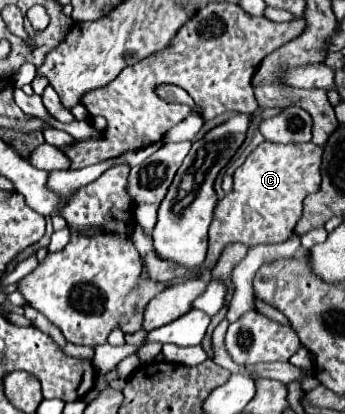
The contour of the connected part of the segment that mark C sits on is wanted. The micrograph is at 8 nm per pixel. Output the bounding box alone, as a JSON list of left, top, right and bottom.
[142,142,322,282]

